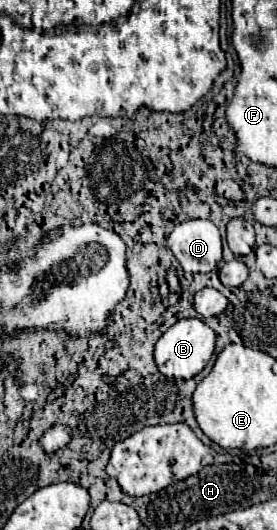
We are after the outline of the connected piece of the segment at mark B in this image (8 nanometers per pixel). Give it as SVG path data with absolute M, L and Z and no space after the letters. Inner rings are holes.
M181 319L171 325L155 343L157 369L171 379L191 379L203 371L215 349L215 333L201 319Z

